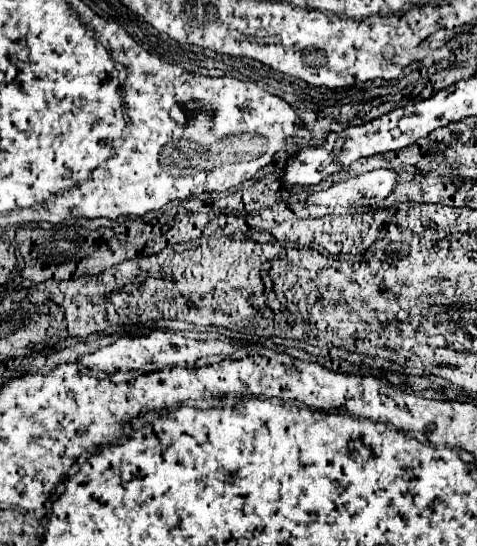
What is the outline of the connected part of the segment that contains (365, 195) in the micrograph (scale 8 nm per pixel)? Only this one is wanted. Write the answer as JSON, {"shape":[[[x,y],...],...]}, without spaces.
{"shape":[[[376,169],[358,175],[356,179],[346,179],[336,183],[325,191],[308,195],[306,205],[323,205],[335,207],[337,205],[368,205],[381,204],[381,202],[394,191],[396,183],[400,181],[398,171],[394,169]]]}

